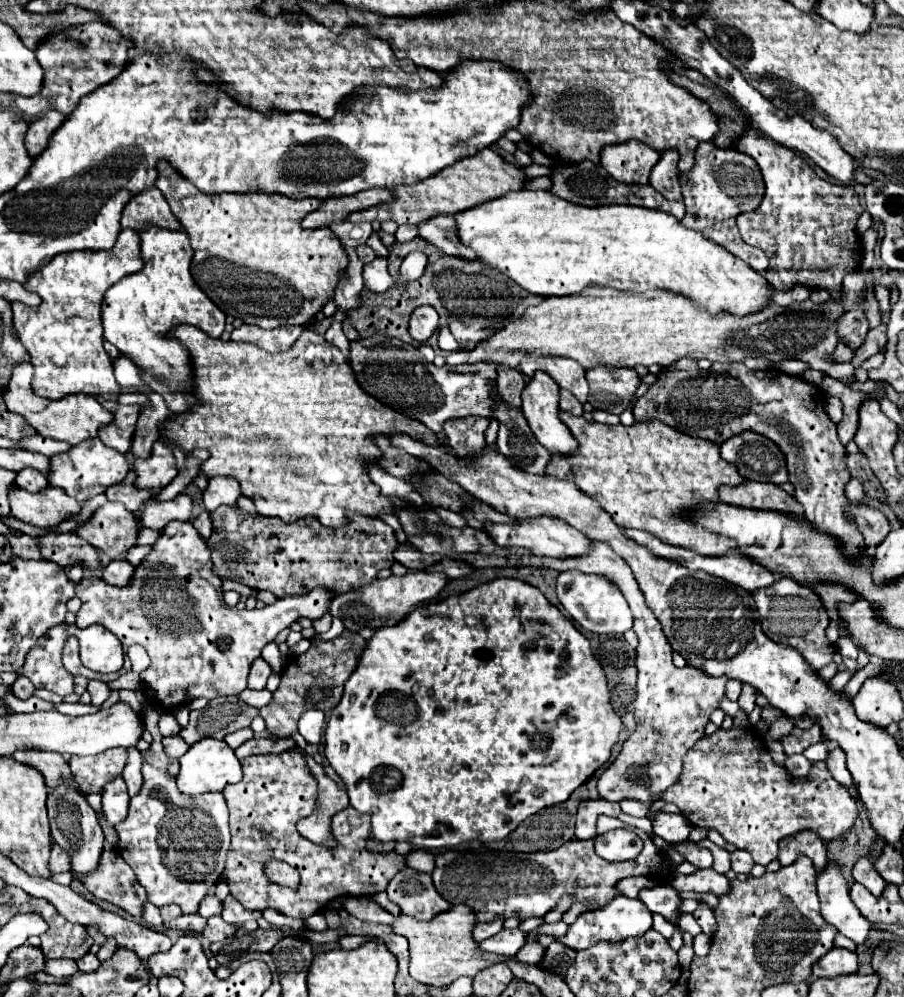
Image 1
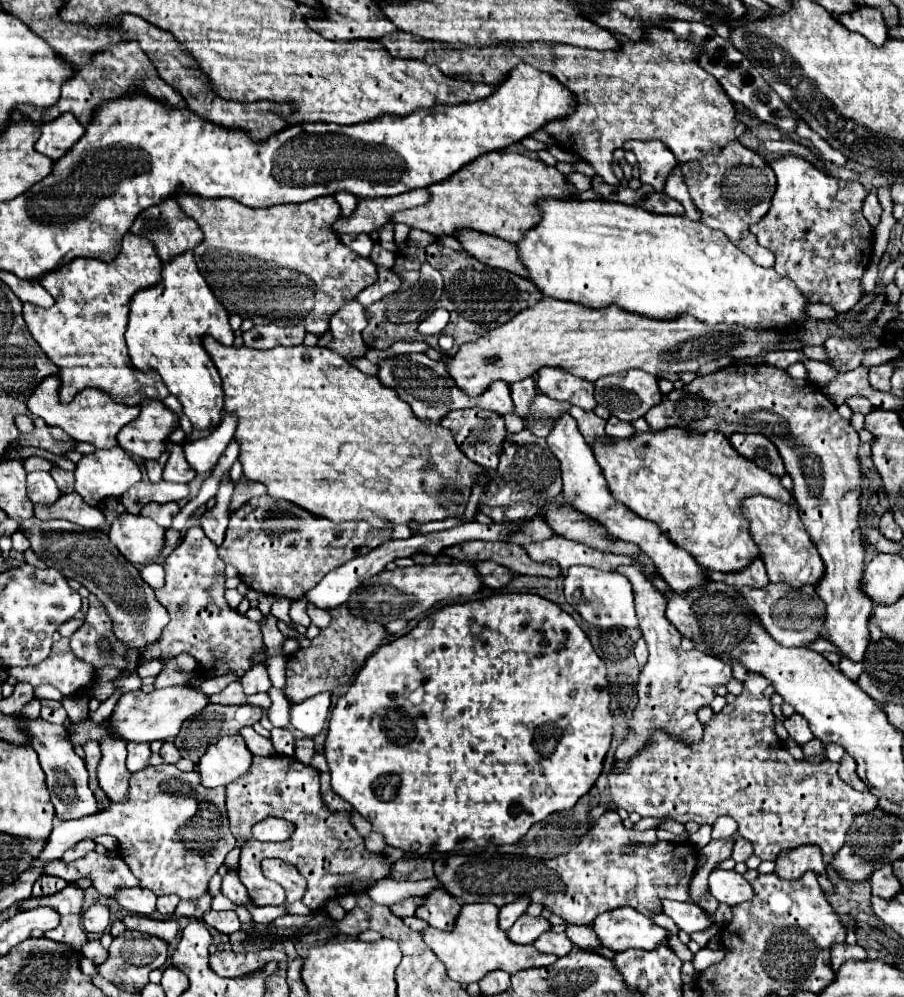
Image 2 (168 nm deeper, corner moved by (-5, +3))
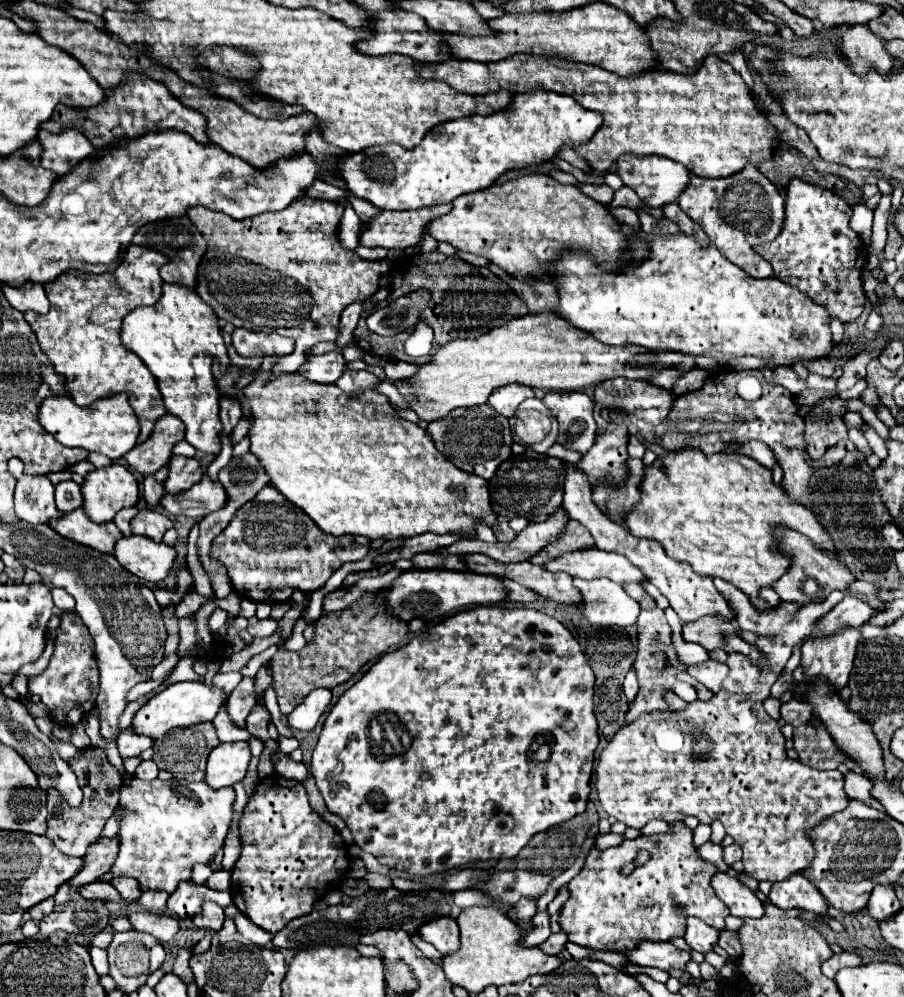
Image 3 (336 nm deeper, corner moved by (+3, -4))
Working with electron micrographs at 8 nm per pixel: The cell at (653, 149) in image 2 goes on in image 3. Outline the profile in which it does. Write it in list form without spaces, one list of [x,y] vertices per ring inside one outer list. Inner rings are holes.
[[[626,154],[624,158],[618,158],[616,174],[622,178],[624,186],[632,188],[640,196],[640,200],[650,208],[662,208],[664,204],[676,202],[690,182],[690,170],[684,164],[672,162],[670,158],[656,158],[656,156],[636,158],[634,154],[632,156]]]

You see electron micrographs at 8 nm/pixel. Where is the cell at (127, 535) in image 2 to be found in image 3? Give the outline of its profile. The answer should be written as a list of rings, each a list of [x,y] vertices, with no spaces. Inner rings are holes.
[[[128,536],[116,542],[114,556],[144,584],[160,584],[170,574],[178,552],[174,546],[168,546],[164,542],[158,544],[150,538]]]

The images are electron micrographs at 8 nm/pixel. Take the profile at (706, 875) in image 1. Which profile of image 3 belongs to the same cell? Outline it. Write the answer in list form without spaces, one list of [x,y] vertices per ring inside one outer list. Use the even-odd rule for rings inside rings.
[[[718,872],[716,878],[712,878],[712,888],[716,890],[718,898],[730,908],[732,916],[738,918],[762,918],[764,916],[764,904],[762,900],[740,880],[732,878],[730,874]]]

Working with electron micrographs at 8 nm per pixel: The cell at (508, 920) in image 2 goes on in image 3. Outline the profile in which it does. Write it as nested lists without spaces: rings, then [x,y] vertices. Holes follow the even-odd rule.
[[[522,898],[514,904],[514,908],[508,912],[510,918],[532,918],[536,914],[536,900]]]

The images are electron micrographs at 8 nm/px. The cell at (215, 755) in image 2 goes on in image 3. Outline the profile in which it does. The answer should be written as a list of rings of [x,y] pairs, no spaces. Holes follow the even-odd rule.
[[[228,742],[216,746],[208,756],[206,782],[212,788],[224,788],[240,782],[246,776],[250,764],[248,742]]]

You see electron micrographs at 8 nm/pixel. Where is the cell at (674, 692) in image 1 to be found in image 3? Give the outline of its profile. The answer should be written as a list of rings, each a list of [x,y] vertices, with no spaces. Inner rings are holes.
[[[624,584],[624,590],[640,602],[640,616],[638,616],[638,656],[636,656],[636,662],[634,662],[634,670],[636,670],[636,676],[638,676],[638,682],[640,682],[640,692],[634,700],[634,704],[630,706],[628,714],[626,714],[626,724],[636,720],[640,714],[648,714],[652,710],[670,710],[668,704],[664,702],[664,696],[662,692],[664,690],[670,690],[670,686],[674,684],[676,680],[676,674],[678,672],[686,672],[688,666],[682,664],[674,652],[674,646],[672,646],[672,640],[670,640],[670,626],[664,618],[664,610],[660,610],[656,606],[656,600],[652,596],[648,596],[644,592],[644,588],[640,584]]]

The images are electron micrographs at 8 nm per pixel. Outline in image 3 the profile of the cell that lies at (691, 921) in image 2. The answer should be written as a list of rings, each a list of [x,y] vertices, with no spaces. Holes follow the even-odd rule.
[[[688,918],[688,926],[686,926],[686,936],[684,940],[696,950],[696,952],[712,952],[714,946],[718,944],[720,932],[704,922],[700,922],[698,918]]]

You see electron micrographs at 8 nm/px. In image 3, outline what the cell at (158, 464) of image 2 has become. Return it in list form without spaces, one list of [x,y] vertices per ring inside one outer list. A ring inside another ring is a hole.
[[[160,468],[160,470],[156,472],[156,476],[152,474],[152,476],[148,476],[148,478],[144,480],[144,500],[146,500],[146,504],[148,504],[150,508],[156,508],[156,506],[160,504],[160,500],[164,498],[164,494],[166,494],[166,490],[164,490],[166,478],[168,478],[166,468]]]

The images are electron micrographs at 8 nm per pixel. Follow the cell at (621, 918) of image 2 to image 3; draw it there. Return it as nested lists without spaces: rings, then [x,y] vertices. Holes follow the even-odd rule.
[[[644,942],[640,950],[630,950],[626,956],[630,958],[632,964],[652,966],[664,972],[686,970],[686,964],[692,960],[688,952],[678,950],[674,944],[658,944],[658,942]]]

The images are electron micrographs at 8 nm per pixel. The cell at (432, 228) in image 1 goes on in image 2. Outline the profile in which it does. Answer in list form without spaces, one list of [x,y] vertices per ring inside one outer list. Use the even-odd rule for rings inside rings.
[[[458,229],[454,233],[454,237],[460,241],[462,249],[472,255],[474,259],[490,265],[490,267],[498,267],[498,269],[506,269],[512,271],[516,275],[524,275],[524,267],[520,267],[516,263],[516,245],[486,233],[478,233],[474,229]]]

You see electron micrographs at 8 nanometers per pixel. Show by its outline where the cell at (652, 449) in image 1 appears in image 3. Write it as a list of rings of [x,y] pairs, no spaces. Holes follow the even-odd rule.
[[[700,450],[668,452],[668,454],[660,456],[660,458],[656,458],[656,462],[652,464],[652,468],[646,468],[646,478],[642,480],[640,490],[642,490],[642,494],[644,494],[644,496],[642,496],[642,502],[636,504],[634,510],[626,516],[626,526],[630,528],[630,532],[632,532],[634,536],[638,536],[638,538],[648,538],[648,540],[656,540],[656,542],[664,548],[664,552],[666,552],[670,558],[674,558],[674,560],[678,560],[678,562],[690,564],[696,574],[702,574],[702,576],[718,576],[718,578],[722,578],[722,580],[726,580],[726,582],[732,582],[736,588],[740,588],[740,590],[742,590],[746,596],[750,596],[750,598],[756,598],[758,592],[760,592],[760,588],[772,586],[772,584],[780,578],[780,574],[786,574],[786,570],[790,568],[790,560],[788,560],[782,552],[778,552],[776,538],[774,538],[774,528],[776,528],[776,526],[784,526],[784,528],[796,530],[796,532],[808,536],[808,538],[814,542],[814,546],[820,548],[822,552],[832,552],[832,554],[836,554],[836,546],[834,546],[830,534],[824,530],[824,526],[820,524],[820,520],[814,518],[812,510],[806,508],[804,504],[800,504],[798,500],[788,498],[786,490],[782,490],[780,486],[776,486],[776,484],[772,482],[772,472],[770,472],[768,468],[760,466],[758,462],[752,462],[752,458],[744,458],[742,454],[724,454],[724,452],[720,452],[720,454],[706,456],[706,454],[702,454]]]

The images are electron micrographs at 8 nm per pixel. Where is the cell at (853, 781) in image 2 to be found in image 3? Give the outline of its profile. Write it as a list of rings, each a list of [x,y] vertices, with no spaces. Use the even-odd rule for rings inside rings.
[[[848,772],[844,780],[846,780],[844,790],[846,790],[848,798],[856,798],[856,800],[864,802],[866,806],[884,810],[884,808],[880,806],[880,802],[870,794],[870,790],[872,790],[872,782],[870,782],[868,778],[864,778],[864,776],[860,776],[860,774],[852,774],[852,772]]]

